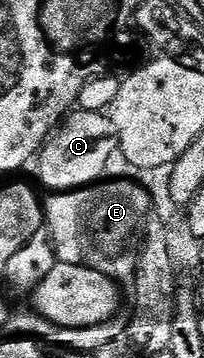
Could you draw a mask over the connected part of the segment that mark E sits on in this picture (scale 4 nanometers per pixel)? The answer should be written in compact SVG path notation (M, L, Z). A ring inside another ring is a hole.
M137 180L108 181L83 185L81 188L54 191L44 201L44 225L54 243L54 254L63 265L79 265L92 271L100 271L115 283L133 282L138 266L140 234L145 217L152 209L151 193L145 184Z

